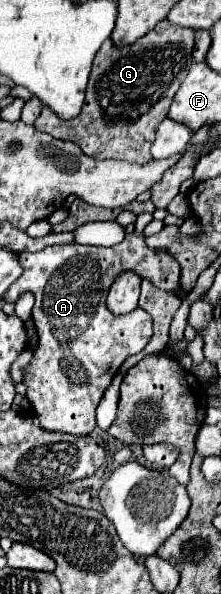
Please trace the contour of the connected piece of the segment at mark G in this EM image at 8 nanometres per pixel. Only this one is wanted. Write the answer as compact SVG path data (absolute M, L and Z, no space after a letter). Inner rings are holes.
M160 20L154 30L134 44L114 46L108 38L94 58L82 112L76 118L62 120L54 110L44 106L40 118L34 122L36 130L48 132L54 138L72 140L84 154L98 160L116 158L136 164L152 162L150 148L156 128L168 116L168 106L194 62L194 34L196 30L192 28L180 28L172 26L168 20ZM100 96L104 96L104 108Z

